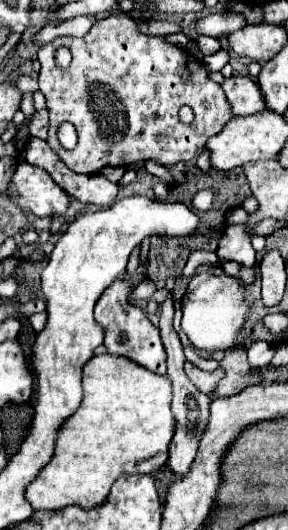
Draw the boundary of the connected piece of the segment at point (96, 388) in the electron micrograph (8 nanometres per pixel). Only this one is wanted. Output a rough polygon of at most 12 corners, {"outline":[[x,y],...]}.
{"outline":[[93,356],[29,484],[35,510],[105,502],[167,464],[171,380]]}

